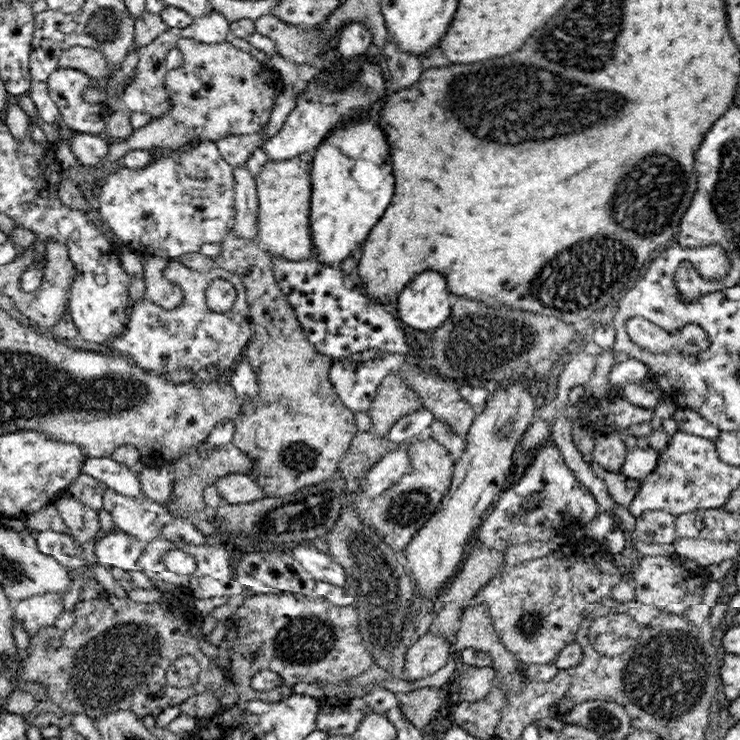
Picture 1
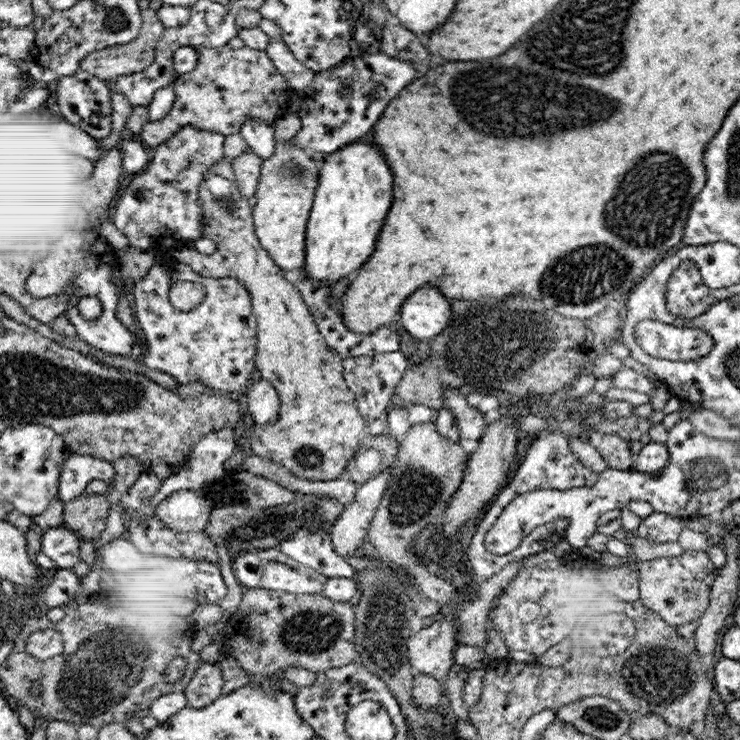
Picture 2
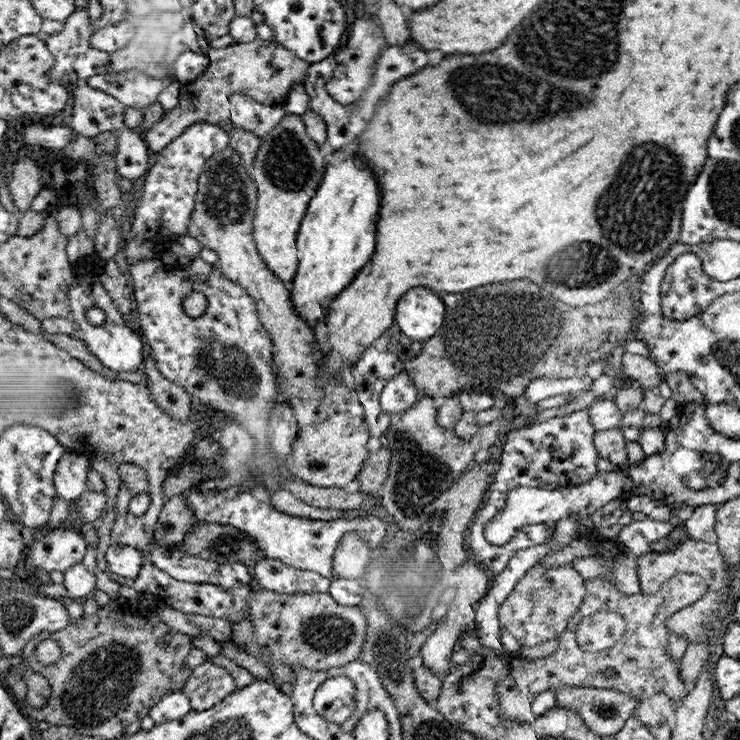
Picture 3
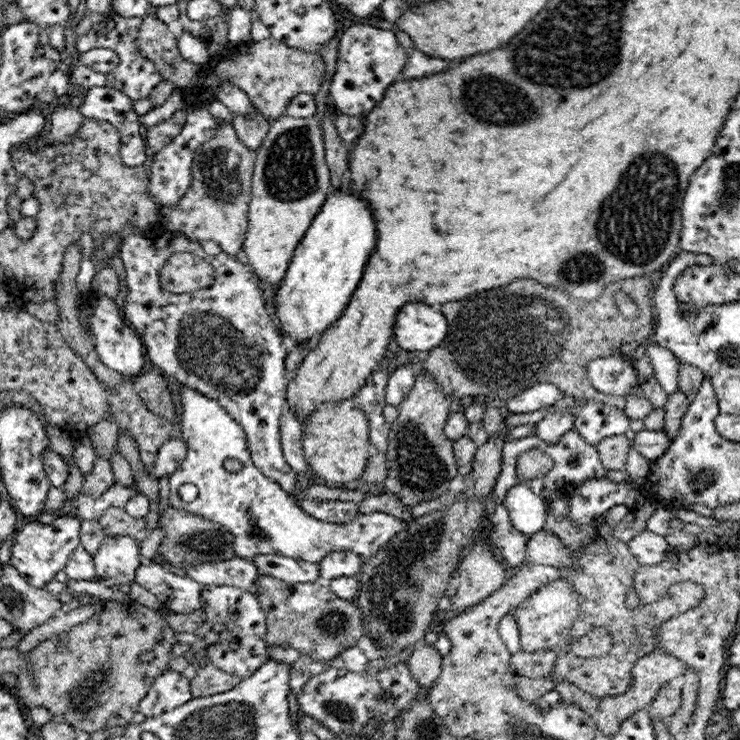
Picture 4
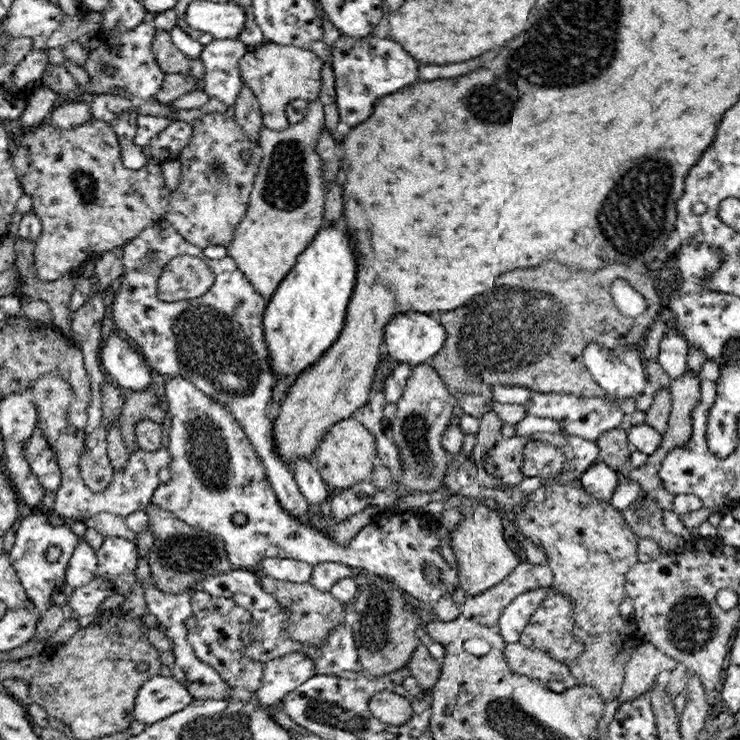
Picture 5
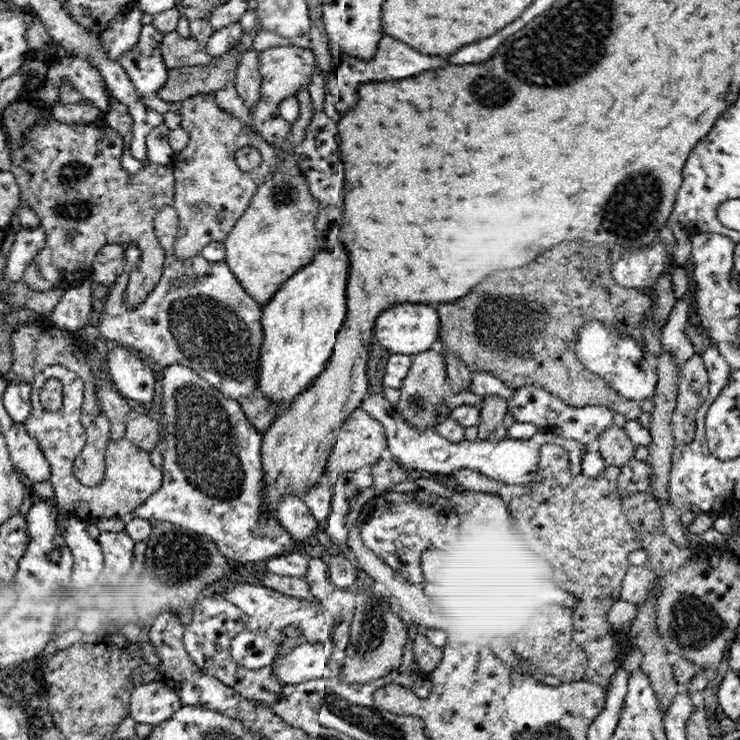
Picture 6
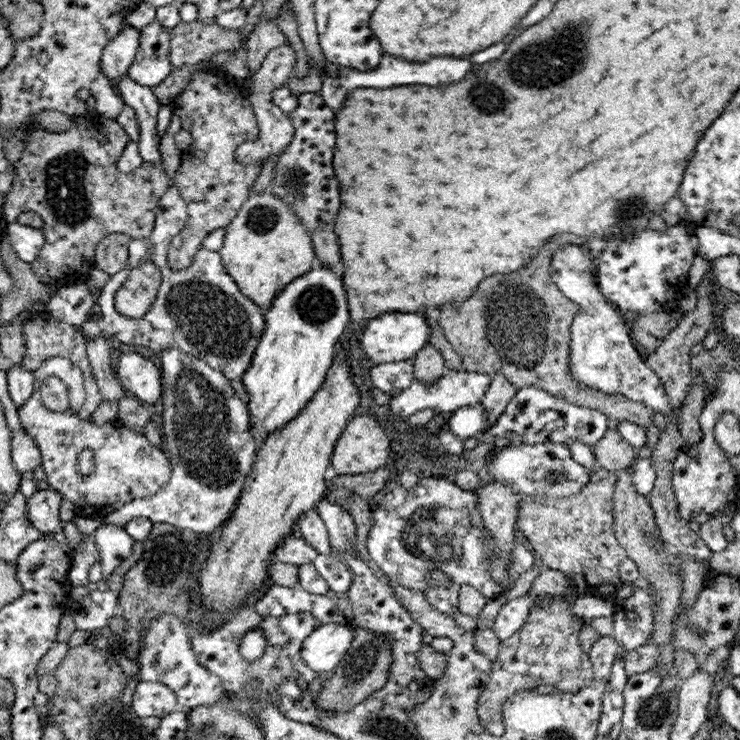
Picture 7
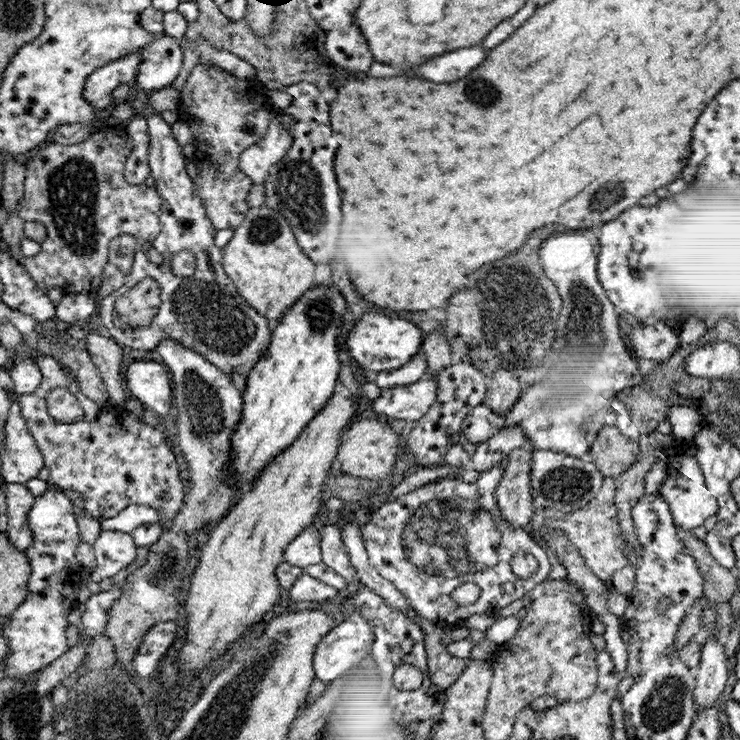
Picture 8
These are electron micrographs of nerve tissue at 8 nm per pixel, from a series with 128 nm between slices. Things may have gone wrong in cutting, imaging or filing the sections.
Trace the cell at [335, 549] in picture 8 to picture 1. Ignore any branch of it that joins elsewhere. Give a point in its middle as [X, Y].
[193, 336]

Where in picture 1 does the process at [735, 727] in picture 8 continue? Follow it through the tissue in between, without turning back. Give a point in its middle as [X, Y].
[738, 676]

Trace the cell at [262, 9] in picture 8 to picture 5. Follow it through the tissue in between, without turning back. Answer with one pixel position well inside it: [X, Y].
[247, 112]

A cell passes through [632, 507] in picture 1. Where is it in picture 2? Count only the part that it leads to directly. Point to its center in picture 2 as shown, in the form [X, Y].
[704, 474]

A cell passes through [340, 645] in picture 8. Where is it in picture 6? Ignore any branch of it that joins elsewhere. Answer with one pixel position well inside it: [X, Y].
[310, 661]

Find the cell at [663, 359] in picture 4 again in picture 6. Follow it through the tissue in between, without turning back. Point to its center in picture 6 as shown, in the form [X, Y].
[673, 340]

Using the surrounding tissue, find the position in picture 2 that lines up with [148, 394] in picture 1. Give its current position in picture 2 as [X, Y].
[154, 395]

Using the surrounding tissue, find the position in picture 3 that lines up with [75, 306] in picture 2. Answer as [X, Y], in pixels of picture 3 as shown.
[78, 312]

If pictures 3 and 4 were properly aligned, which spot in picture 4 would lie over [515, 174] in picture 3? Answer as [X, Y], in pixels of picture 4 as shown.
[518, 180]

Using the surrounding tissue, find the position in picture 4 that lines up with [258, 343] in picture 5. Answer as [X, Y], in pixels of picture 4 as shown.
[259, 337]

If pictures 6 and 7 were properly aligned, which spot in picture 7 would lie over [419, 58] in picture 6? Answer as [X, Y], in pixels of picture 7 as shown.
[419, 64]

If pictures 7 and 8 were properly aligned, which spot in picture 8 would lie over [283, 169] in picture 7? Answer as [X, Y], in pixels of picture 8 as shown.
[288, 174]

